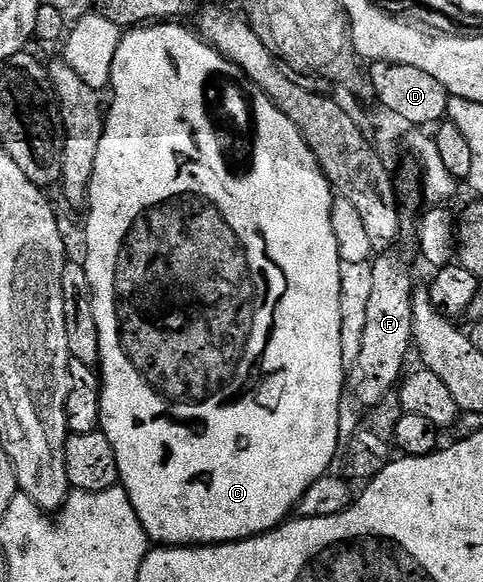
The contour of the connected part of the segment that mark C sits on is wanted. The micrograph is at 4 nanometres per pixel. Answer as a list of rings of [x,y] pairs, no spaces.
[[[151,23],[135,27],[123,32],[122,42],[116,51],[116,59],[112,59],[112,75],[109,88],[114,89],[114,102],[109,102],[108,112],[105,114],[106,130],[100,139],[100,151],[96,155],[96,167],[90,180],[90,199],[86,217],[86,257],[84,264],[88,271],[88,283],[92,283],[94,296],[94,310],[96,311],[96,328],[100,330],[100,376],[102,378],[102,398],[100,409],[102,424],[100,431],[112,443],[112,451],[116,451],[116,463],[121,488],[126,490],[128,499],[144,527],[147,538],[162,547],[193,547],[195,545],[223,545],[233,541],[243,541],[249,537],[259,537],[261,533],[268,533],[277,529],[295,512],[298,501],[316,483],[316,479],[327,476],[331,472],[330,464],[338,457],[338,424],[340,415],[344,411],[344,396],[342,384],[348,381],[348,369],[342,360],[340,347],[340,271],[342,260],[340,251],[336,247],[336,235],[332,233],[332,207],[336,196],[330,188],[330,181],[318,168],[316,155],[308,147],[304,135],[260,91],[260,87],[253,85],[247,77],[230,62],[224,55],[220,55],[207,41],[202,40],[193,28],[185,29],[182,23]]]

